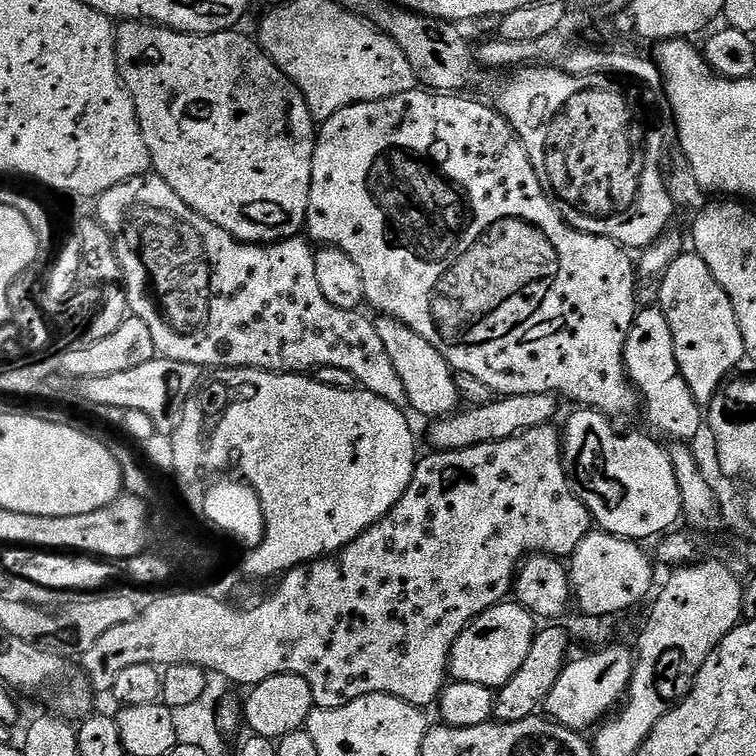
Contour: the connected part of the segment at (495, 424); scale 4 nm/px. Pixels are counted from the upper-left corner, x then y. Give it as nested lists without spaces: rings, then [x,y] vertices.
[[[522,394],[496,398],[487,404],[465,407],[465,412],[457,410],[447,416],[433,419],[428,440],[433,444],[433,449],[441,452],[457,452],[479,444],[489,444],[492,440],[505,440],[518,435],[519,432],[552,424],[555,421],[556,404],[557,397],[550,394]]]

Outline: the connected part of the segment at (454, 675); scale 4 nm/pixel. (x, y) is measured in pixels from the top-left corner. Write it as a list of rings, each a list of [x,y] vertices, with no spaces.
[[[515,602],[495,604],[478,618],[474,618],[458,634],[448,658],[448,670],[453,681],[474,682],[490,689],[501,688],[526,662],[530,646],[538,631],[537,617]]]

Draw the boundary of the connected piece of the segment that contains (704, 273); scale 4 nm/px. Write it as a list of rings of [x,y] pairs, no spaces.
[[[681,254],[659,277],[658,284],[658,307],[666,322],[670,322],[682,378],[686,378],[686,386],[690,386],[690,394],[694,394],[696,403],[707,406],[724,381],[739,369],[736,367],[740,359],[743,361],[746,356],[734,306],[726,290],[722,290],[714,274],[710,274],[710,266],[695,254]]]

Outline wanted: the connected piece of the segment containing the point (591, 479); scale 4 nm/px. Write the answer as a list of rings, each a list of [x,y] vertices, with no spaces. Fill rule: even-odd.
[[[581,407],[562,427],[562,451],[564,469],[576,497],[584,503],[592,515],[597,529],[609,532],[611,536],[621,536],[623,540],[645,542],[651,536],[663,537],[673,531],[682,520],[682,497],[678,490],[678,478],[674,474],[672,458],[667,447],[659,444],[659,439],[639,436],[632,432],[623,436],[612,429],[613,421],[595,408]]]

